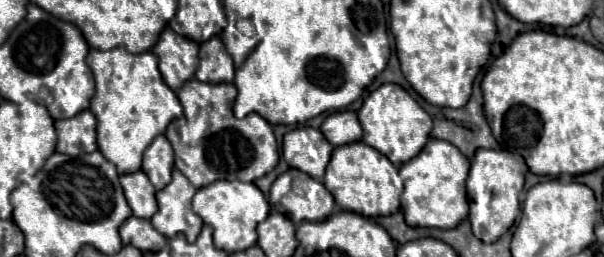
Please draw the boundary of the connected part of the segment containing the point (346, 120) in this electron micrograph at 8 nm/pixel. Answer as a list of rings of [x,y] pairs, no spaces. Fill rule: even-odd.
[[[351,110],[329,114],[325,118],[325,122],[321,124],[321,130],[333,146],[357,142],[357,140],[361,140],[361,134],[363,134],[359,120],[357,120],[357,114]]]

